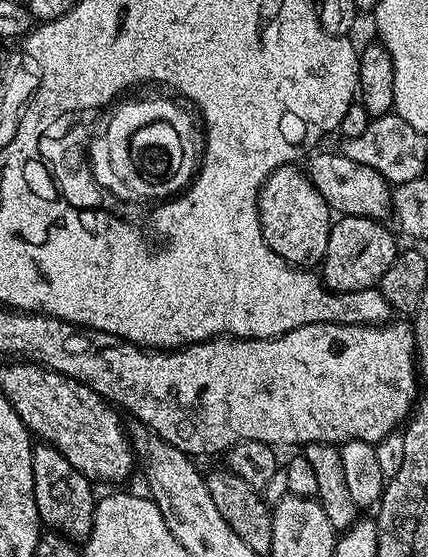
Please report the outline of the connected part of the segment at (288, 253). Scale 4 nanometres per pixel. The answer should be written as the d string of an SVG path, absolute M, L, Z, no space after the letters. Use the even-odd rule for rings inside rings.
M297 165L277 167L267 177L257 197L257 206L261 209L261 228L267 245L271 245L279 257L294 265L317 265L324 260L327 249L331 208L327 201L323 201L308 174L299 168Z

